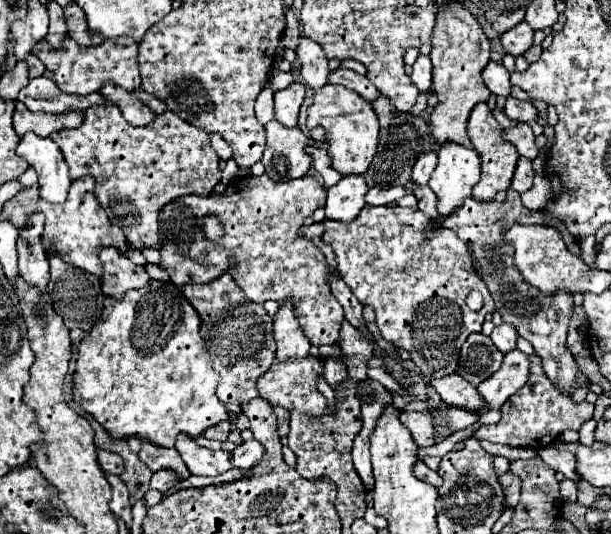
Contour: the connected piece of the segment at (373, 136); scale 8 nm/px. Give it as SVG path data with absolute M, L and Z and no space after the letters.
M325 84L313 96L313 106L309 106L307 128L325 128L325 142L329 144L327 154L331 156L331 168L335 168L341 176L349 174L365 174L373 156L377 154L377 136L379 136L379 120L373 112L373 106L363 100L357 92L347 90L345 86Z

